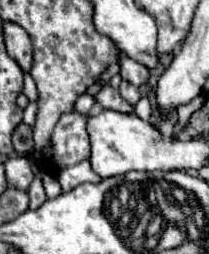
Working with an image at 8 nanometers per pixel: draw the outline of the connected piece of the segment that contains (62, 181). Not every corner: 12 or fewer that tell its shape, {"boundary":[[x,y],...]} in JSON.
{"boundary":[[89,161],[65,167],[57,173],[63,191],[81,183],[99,183],[101,177]]}

